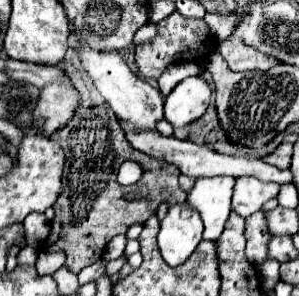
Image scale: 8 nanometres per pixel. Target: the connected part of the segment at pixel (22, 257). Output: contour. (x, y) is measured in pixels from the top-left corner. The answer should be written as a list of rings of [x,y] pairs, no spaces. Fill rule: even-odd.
[[[23,247],[19,253],[17,253],[17,263],[19,265],[35,265],[35,259],[37,259],[37,249],[33,247]]]

